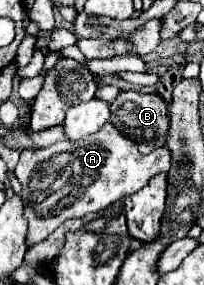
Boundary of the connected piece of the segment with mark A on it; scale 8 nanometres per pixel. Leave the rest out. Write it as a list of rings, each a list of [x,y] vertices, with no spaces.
[[[106,122],[98,132],[90,134],[88,138],[82,138],[80,142],[56,142],[46,148],[36,150],[22,150],[20,162],[16,166],[16,178],[22,184],[22,202],[26,208],[26,220],[28,220],[28,246],[34,246],[36,242],[42,242],[50,232],[54,232],[64,220],[86,216],[88,212],[98,212],[110,204],[114,204],[120,198],[126,198],[140,190],[150,178],[154,178],[160,172],[168,172],[170,168],[170,150],[166,146],[152,150],[152,154],[140,154],[136,144],[122,136],[112,122]]]

